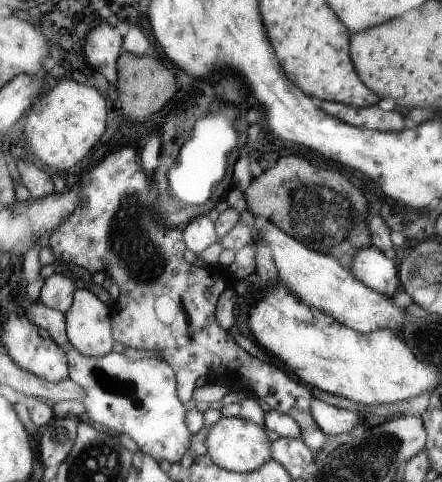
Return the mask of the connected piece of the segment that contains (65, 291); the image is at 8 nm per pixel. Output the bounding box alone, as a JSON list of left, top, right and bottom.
[39,273,75,314]

